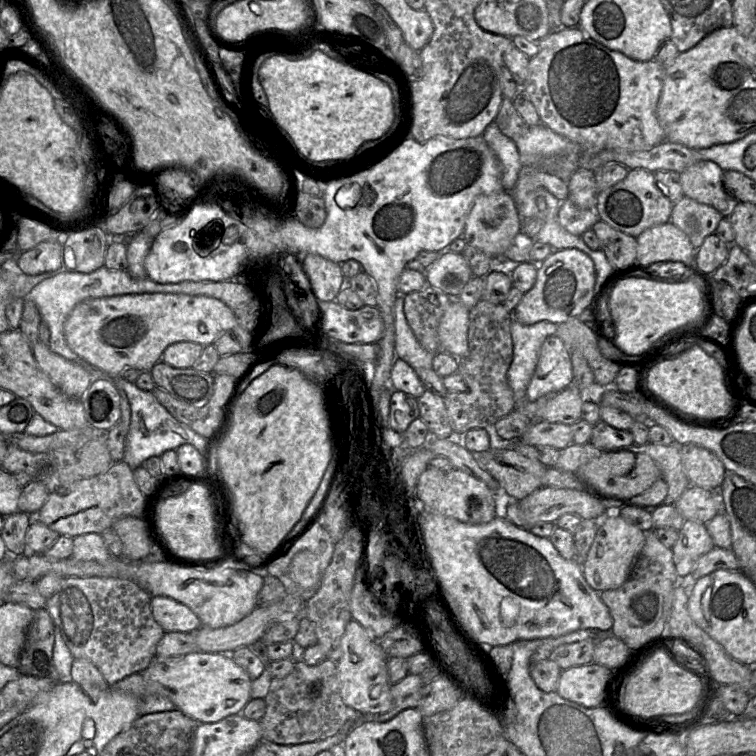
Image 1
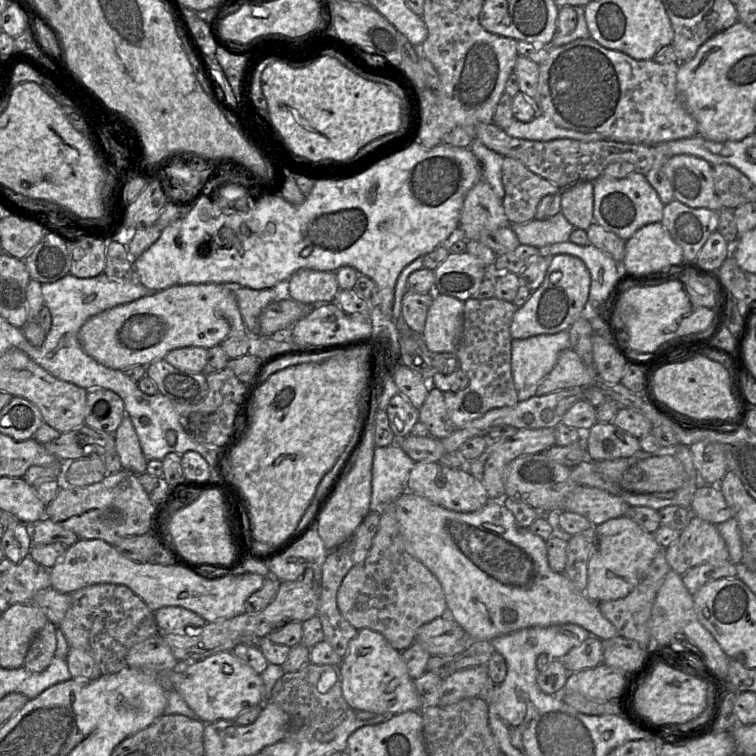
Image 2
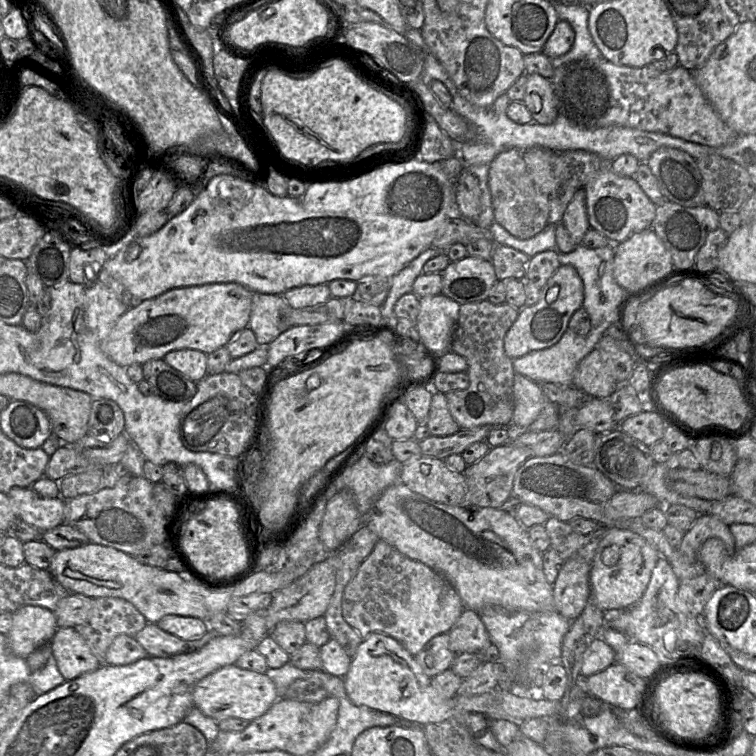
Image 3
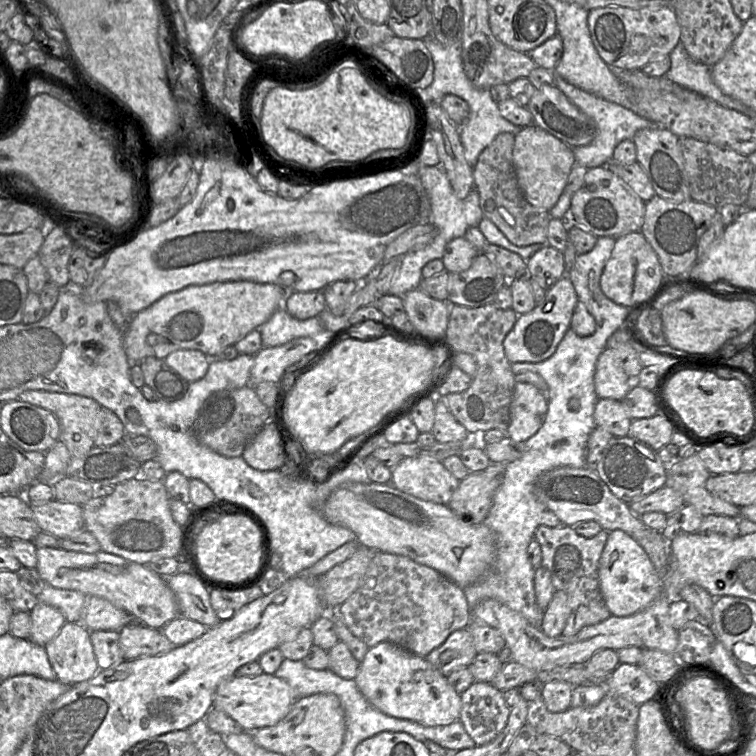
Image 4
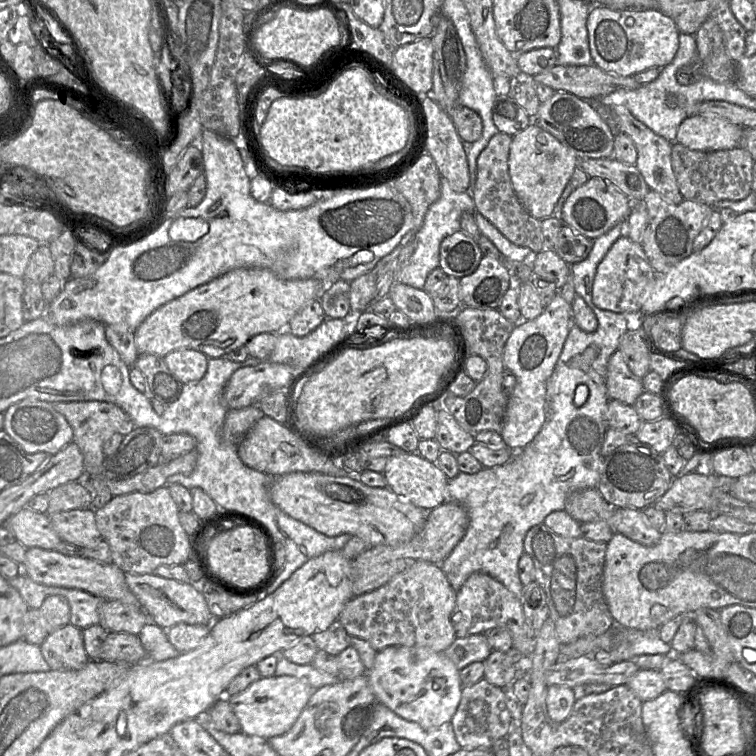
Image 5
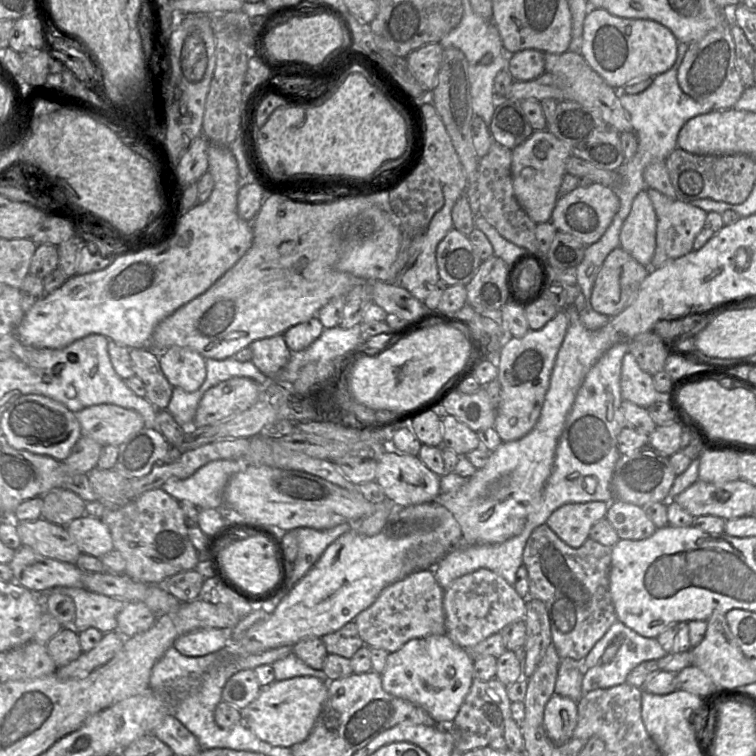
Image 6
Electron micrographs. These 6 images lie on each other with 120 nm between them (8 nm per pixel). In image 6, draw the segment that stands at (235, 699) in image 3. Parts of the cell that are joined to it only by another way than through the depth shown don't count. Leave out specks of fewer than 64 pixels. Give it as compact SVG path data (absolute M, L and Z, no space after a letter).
M294 677L283 681L273 681L268 686L263 686L259 695L241 711L242 722L259 739L270 745L290 748L304 741L311 733L327 698L328 682L315 677Z

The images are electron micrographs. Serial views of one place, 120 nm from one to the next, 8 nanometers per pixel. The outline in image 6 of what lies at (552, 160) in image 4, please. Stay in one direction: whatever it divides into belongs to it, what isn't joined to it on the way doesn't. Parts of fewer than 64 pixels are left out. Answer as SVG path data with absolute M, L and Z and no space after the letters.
M547 129L533 131L527 140L512 150L511 179L514 196L534 223L550 221L570 156L568 146Z

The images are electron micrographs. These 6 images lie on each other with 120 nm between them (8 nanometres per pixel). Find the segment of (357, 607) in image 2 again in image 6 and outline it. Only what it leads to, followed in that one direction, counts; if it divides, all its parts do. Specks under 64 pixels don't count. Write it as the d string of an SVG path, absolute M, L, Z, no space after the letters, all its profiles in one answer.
M434 567L414 571L384 588L376 601L353 620L364 644L392 653L410 640L446 634L444 590L435 578Z

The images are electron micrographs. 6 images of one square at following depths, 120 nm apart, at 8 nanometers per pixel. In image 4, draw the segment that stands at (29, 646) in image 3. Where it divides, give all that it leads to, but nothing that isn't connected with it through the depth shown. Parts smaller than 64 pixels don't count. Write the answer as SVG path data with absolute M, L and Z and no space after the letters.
M38 604L30 611L31 630L29 640L37 645L45 646L66 623L62 612L57 608Z

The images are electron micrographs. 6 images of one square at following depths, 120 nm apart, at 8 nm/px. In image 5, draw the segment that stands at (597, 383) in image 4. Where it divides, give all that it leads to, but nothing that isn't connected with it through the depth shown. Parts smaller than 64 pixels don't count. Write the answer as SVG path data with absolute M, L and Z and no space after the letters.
M619 349L608 361L606 387L610 399L630 406L633 406L644 392L642 379L631 372Z

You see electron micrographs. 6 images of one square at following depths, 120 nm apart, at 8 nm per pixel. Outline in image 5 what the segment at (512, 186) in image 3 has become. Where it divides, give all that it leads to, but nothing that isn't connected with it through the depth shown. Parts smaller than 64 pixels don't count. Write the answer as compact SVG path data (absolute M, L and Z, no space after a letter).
M495 134L480 153L476 166L476 182L471 191L474 208L515 245L528 247L535 254L543 251L541 220L531 216L517 198L509 176L508 158L512 136Z

